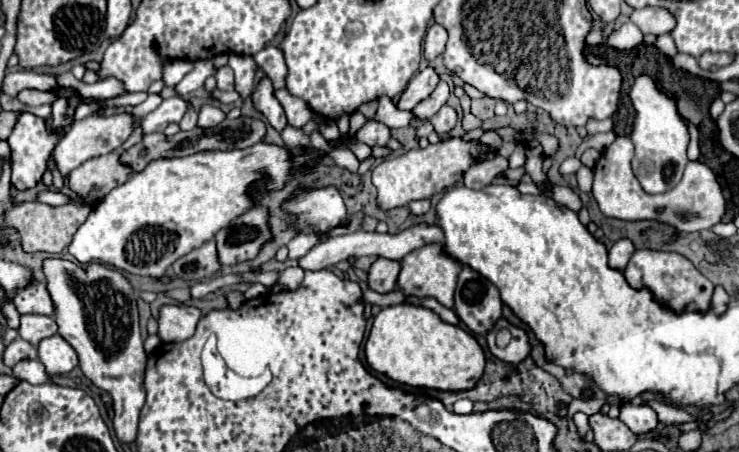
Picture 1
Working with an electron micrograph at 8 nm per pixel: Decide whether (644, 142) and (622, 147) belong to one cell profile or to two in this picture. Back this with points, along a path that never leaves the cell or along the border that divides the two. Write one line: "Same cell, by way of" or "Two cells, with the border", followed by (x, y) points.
Two cells, with the border (630, 136), (635, 147), (631, 166), (636, 179), (638, 179), (646, 193), (667, 193), (670, 189), (676, 187), (680, 183), (686, 165), (689, 162)

